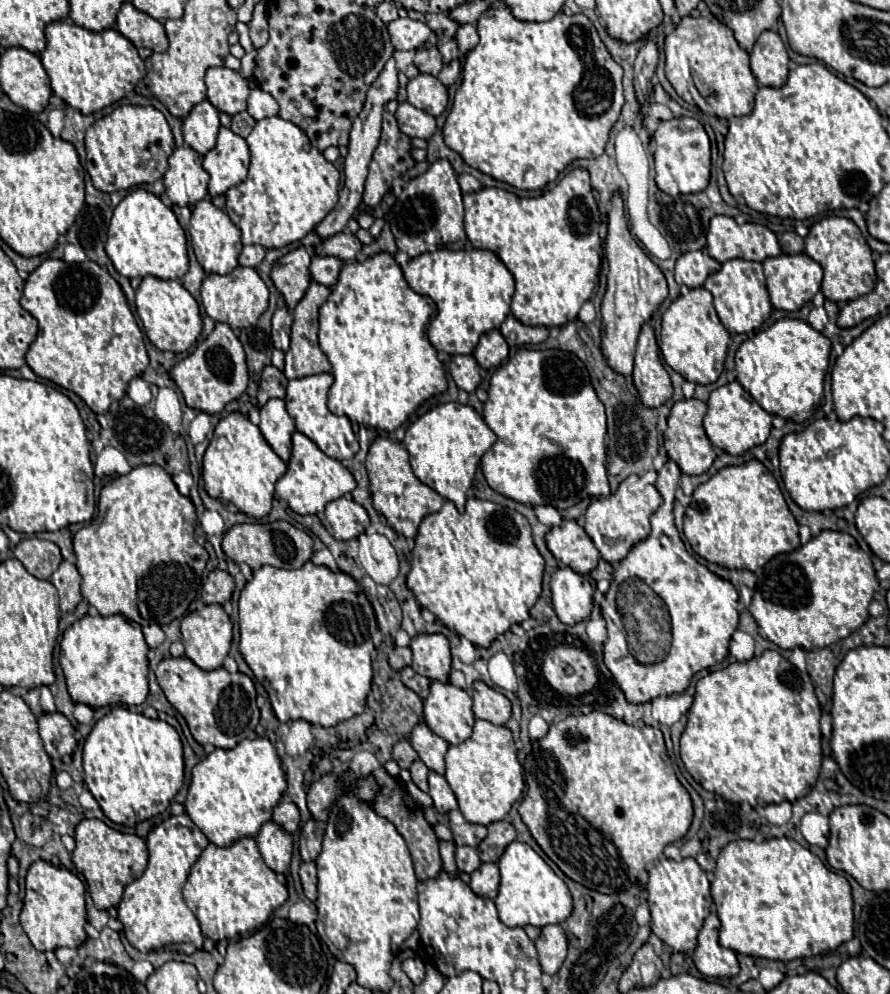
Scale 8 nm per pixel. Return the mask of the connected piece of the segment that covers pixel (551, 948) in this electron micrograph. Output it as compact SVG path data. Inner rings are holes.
M560 924L544 926L540 936L536 938L536 948L538 948L542 970L550 976L558 972L558 968L562 966L562 960L566 958L566 948L568 948L568 940L562 926Z

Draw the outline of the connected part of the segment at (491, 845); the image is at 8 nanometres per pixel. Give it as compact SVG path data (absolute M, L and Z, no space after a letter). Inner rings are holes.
M498 820L488 826L488 836L478 844L480 860L498 862L506 844L516 840L516 830L508 820Z

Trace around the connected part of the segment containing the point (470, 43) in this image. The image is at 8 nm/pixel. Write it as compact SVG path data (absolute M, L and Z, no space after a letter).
M462 24L462 26L456 30L454 40L458 42L458 50L460 50L462 54L470 52L470 48L474 48L474 44L478 44L476 26L474 26L474 24Z

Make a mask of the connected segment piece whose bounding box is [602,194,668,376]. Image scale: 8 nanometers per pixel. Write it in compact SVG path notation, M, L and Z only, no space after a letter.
M614 194L608 210L608 286L602 298L602 352L608 364L624 374L630 376L634 368L634 350L638 342L638 334L642 324L646 324L654 310L664 302L668 296L668 286L662 270L644 254L644 250L636 244L628 230L628 222L624 216L624 204L618 194Z

